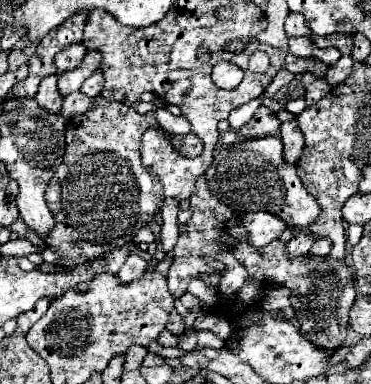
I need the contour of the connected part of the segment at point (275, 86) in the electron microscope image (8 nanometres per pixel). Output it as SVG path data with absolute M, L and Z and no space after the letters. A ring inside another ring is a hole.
M278 71L278 75L276 75L276 77L274 77L274 81L268 85L268 89L266 89L266 91L280 91L280 89L284 89L284 87L292 85L292 83L294 83L294 79L296 79L296 75L292 75L290 71Z

